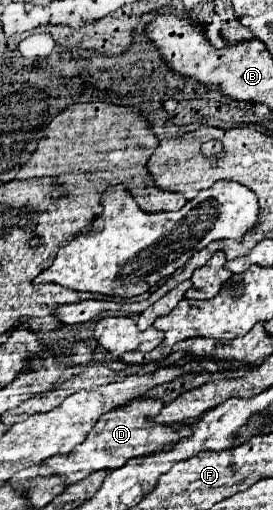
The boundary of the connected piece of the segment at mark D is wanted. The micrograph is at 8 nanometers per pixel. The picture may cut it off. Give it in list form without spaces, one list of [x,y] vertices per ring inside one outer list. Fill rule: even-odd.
[[[141,398],[123,408],[111,410],[109,414],[101,416],[101,420],[91,430],[91,436],[83,444],[74,448],[75,454],[71,454],[73,449],[69,454],[48,458],[43,464],[53,468],[67,484],[73,484],[73,482],[87,478],[89,474],[97,470],[115,470],[115,468],[121,468],[131,458],[149,456],[153,452],[171,448],[179,438],[187,438],[191,434],[191,426],[173,428],[173,426],[157,424],[153,418],[161,412],[161,408],[163,408],[161,400]]]

